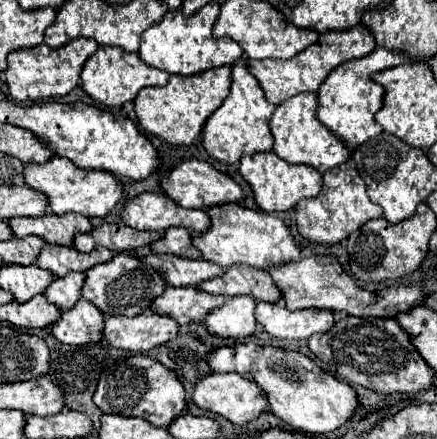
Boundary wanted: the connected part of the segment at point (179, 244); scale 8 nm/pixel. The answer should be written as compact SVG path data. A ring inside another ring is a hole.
M182 227L168 229L162 239L152 243L152 251L154 253L170 253L170 255L188 257L188 259L198 259L200 257L198 249L194 249L190 231L182 229Z

